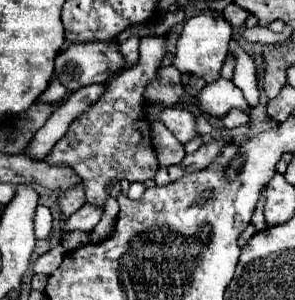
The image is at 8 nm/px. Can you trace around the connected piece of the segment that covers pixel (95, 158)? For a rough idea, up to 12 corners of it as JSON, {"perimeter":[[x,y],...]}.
{"perimeter":[[142,37],[140,59],[54,145],[104,207],[108,183],[150,181],[158,159],[142,133],[144,89],[166,37]]}

